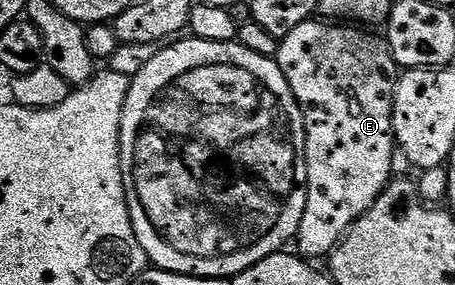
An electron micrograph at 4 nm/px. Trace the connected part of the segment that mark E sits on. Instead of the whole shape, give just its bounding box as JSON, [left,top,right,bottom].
[276,18,400,262]

